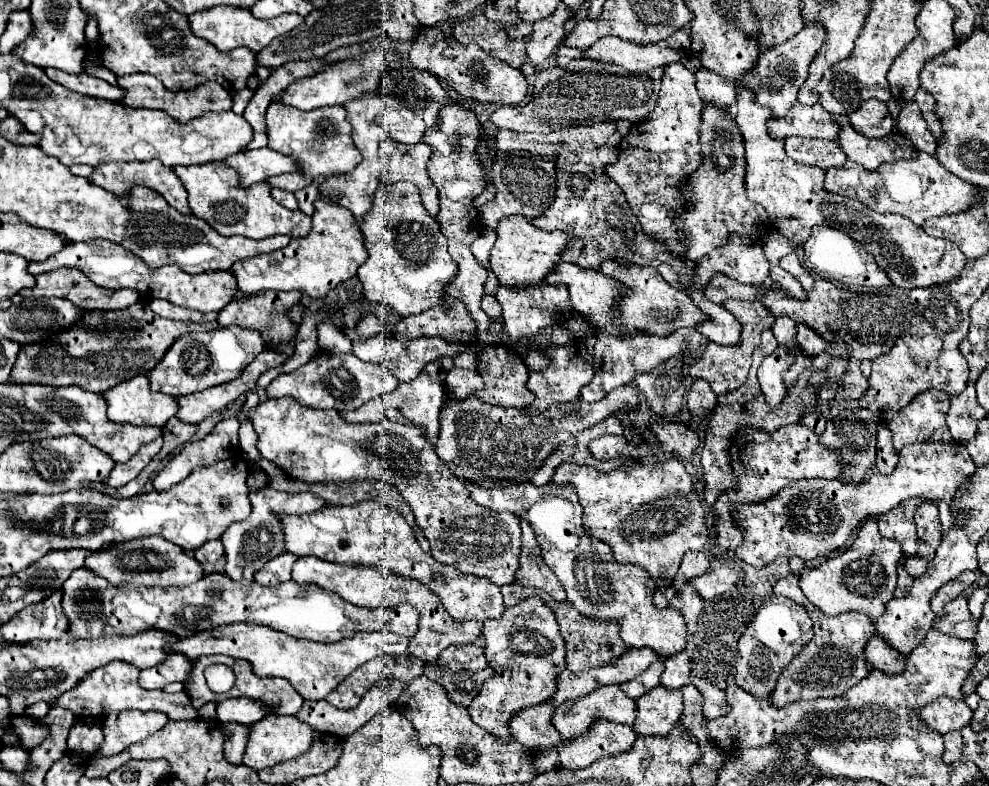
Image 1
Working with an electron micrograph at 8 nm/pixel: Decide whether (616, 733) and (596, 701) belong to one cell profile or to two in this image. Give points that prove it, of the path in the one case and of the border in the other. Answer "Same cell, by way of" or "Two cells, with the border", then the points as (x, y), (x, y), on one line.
Two cells, with the border (573, 739), (588, 731), (588, 727), (592, 727), (596, 723), (596, 719), (607, 719), (613, 721), (614, 724), (632, 726)

